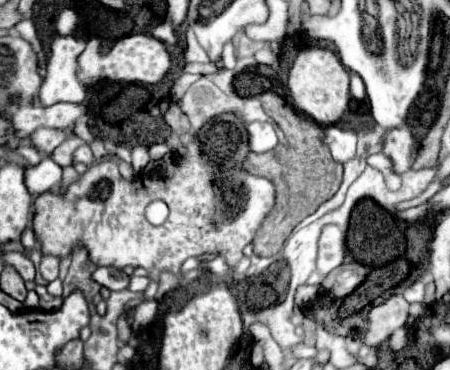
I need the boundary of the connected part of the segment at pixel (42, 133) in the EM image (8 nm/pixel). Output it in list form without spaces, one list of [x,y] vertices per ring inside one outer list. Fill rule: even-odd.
[[[40,127],[36,129],[30,139],[32,139],[32,147],[42,155],[42,157],[50,157],[54,153],[54,149],[66,141],[68,133],[64,129],[48,129],[48,127]]]

